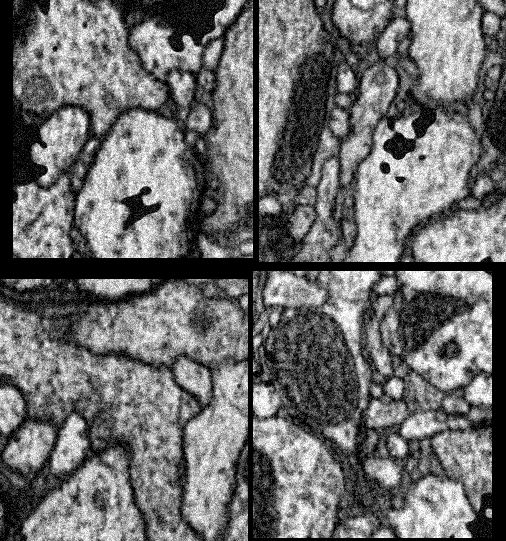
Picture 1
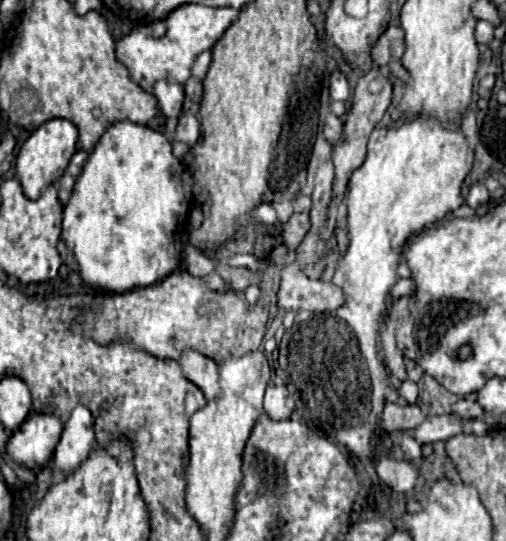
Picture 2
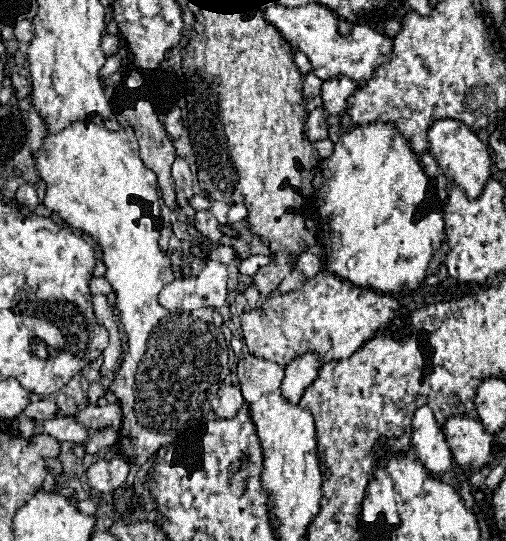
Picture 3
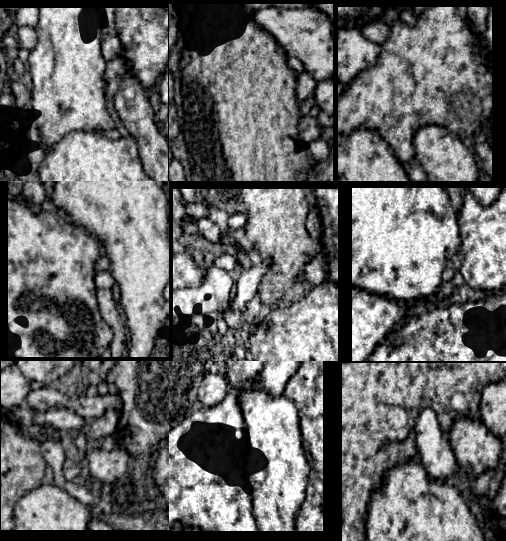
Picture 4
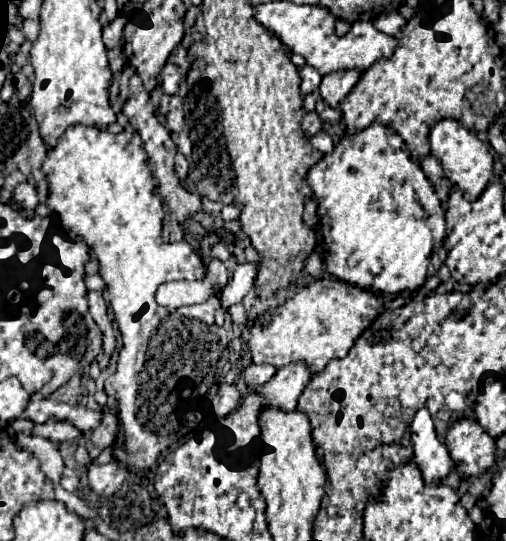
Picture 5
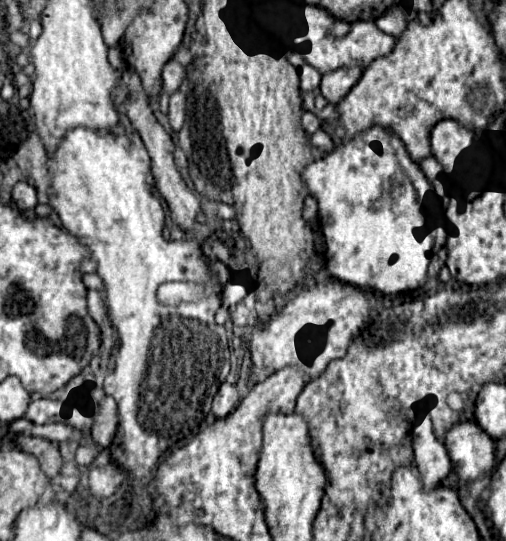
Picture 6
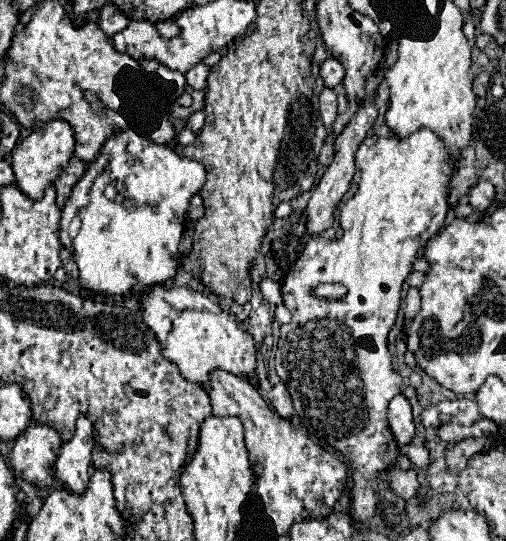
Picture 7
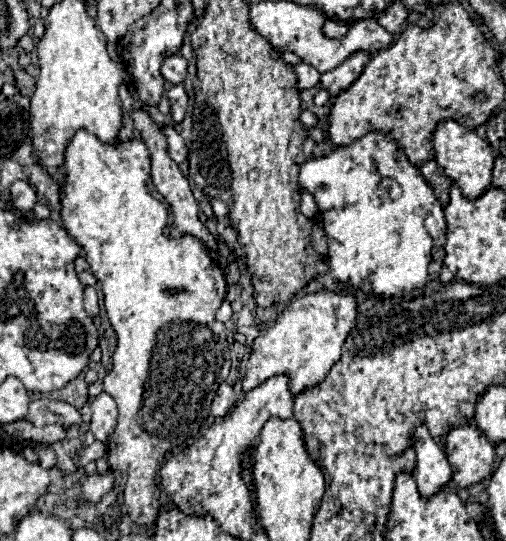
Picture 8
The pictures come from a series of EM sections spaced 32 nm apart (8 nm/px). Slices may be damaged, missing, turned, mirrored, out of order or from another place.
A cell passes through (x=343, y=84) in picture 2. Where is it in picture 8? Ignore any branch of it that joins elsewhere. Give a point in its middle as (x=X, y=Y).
(x=174, y=70)

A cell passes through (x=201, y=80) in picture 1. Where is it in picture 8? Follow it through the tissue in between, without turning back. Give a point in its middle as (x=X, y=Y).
(x=309, y=76)

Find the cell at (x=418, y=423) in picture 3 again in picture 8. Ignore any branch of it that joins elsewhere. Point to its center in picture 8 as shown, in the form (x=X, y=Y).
(x=434, y=471)

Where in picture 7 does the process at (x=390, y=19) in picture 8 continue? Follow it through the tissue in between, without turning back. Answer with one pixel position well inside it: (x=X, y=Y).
(x=113, y=22)

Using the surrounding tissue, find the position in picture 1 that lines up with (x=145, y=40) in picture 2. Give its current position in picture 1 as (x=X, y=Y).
(x=157, y=27)

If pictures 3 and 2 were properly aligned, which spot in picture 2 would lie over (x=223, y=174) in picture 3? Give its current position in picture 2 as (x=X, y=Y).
(x=282, y=174)

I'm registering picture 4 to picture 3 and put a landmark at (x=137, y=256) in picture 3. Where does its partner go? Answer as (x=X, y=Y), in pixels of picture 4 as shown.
(x=144, y=252)

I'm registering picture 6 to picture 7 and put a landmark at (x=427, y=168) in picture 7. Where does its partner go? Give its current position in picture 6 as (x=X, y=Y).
(x=78, y=168)

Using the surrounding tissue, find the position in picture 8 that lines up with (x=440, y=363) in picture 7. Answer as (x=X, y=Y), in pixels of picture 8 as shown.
(x=65, y=363)

